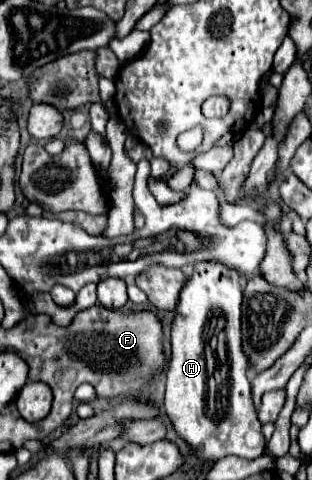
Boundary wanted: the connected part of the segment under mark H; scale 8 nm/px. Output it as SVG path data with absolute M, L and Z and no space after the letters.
M198 261L192 265L186 285L180 291L178 305L172 319L172 357L168 363L164 411L170 417L174 431L196 449L198 457L222 459L226 455L240 455L256 459L264 453L264 435L252 405L250 381L246 377L248 359L242 351L240 333L240 305L242 285L240 273L220 261Z

